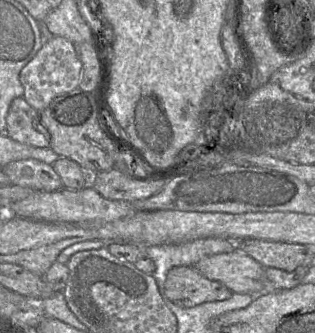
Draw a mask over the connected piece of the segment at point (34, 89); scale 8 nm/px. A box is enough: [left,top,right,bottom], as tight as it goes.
[19,36,82,112]

